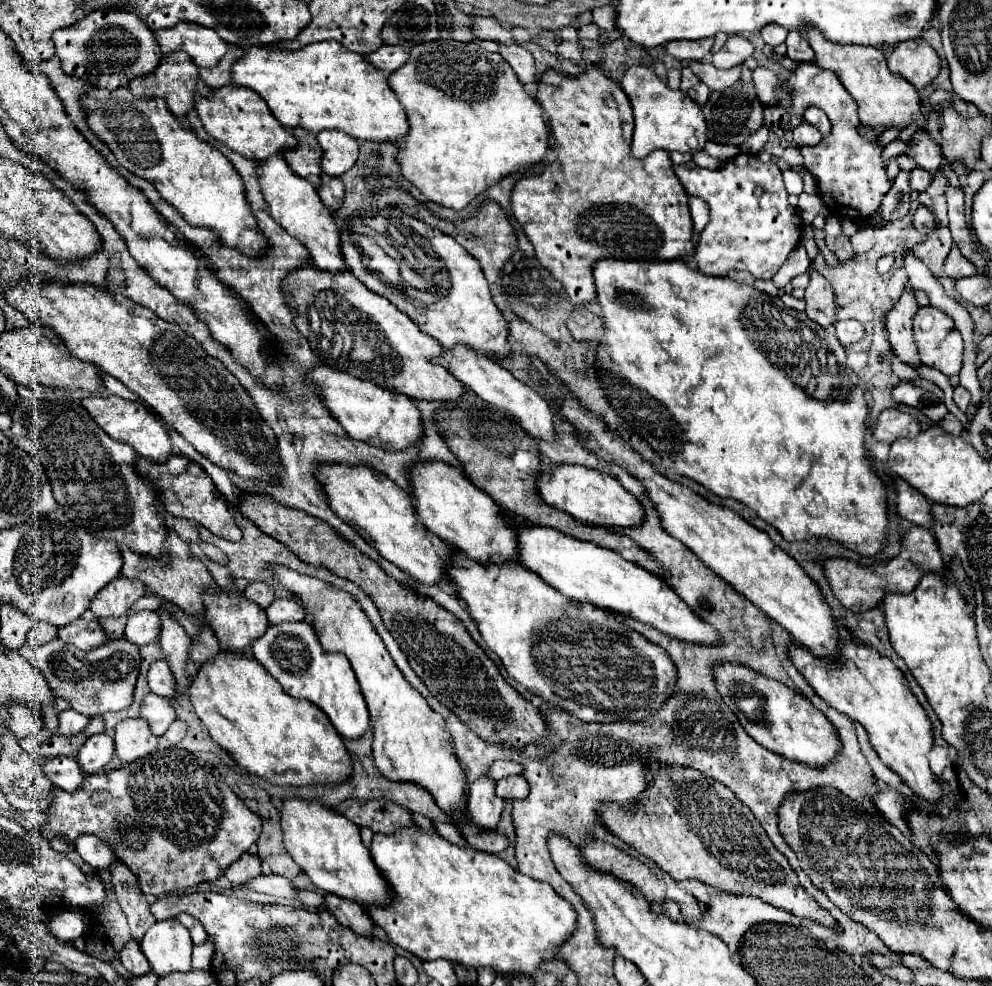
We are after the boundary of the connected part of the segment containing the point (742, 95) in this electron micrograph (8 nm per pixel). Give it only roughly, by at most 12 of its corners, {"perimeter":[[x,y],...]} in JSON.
{"perimeter":[[751,82],[711,92],[707,140],[741,146],[763,126]]}

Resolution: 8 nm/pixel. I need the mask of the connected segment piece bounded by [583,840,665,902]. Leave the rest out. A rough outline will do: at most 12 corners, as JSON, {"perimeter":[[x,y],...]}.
{"perimeter":[[603,840],[583,854],[595,870],[637,886],[649,902],[665,882],[645,862]]}

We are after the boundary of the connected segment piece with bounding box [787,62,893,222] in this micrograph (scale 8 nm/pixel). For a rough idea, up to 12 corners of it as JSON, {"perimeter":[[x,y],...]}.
{"perimeter":[[801,62],[791,108],[819,106],[829,136],[800,148],[837,218],[869,220],[893,186],[879,138],[829,70]]}

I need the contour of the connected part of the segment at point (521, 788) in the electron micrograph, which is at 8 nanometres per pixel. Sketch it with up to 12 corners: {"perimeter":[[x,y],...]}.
{"perimeter":[[525,776],[497,780],[497,794],[505,800],[529,796]]}

